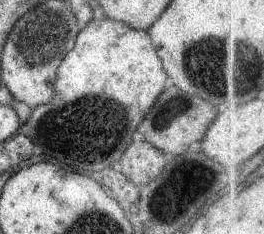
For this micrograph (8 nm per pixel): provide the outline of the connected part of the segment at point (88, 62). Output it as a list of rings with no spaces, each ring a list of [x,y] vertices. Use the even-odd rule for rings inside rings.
[[[99,16],[79,30],[79,33],[76,35],[75,45],[71,48],[71,51],[67,52],[67,55],[65,55],[63,61],[59,64],[57,79],[54,83],[56,94],[51,100],[51,103],[41,104],[32,108],[29,119],[23,127],[20,127],[19,133],[26,135],[35,145],[41,145],[41,147],[43,147],[43,153],[45,153],[47,157],[57,159],[57,161],[63,163],[63,165],[69,165],[69,167],[73,167],[73,169],[79,169],[81,173],[83,173],[83,171],[89,171],[89,173],[91,173],[91,171],[101,171],[101,169],[105,169],[105,167],[111,167],[115,161],[119,161],[123,152],[133,143],[133,133],[138,129],[145,115],[149,113],[159,95],[165,90],[165,79],[167,76],[148,30],[133,29],[122,24],[120,21]]]

